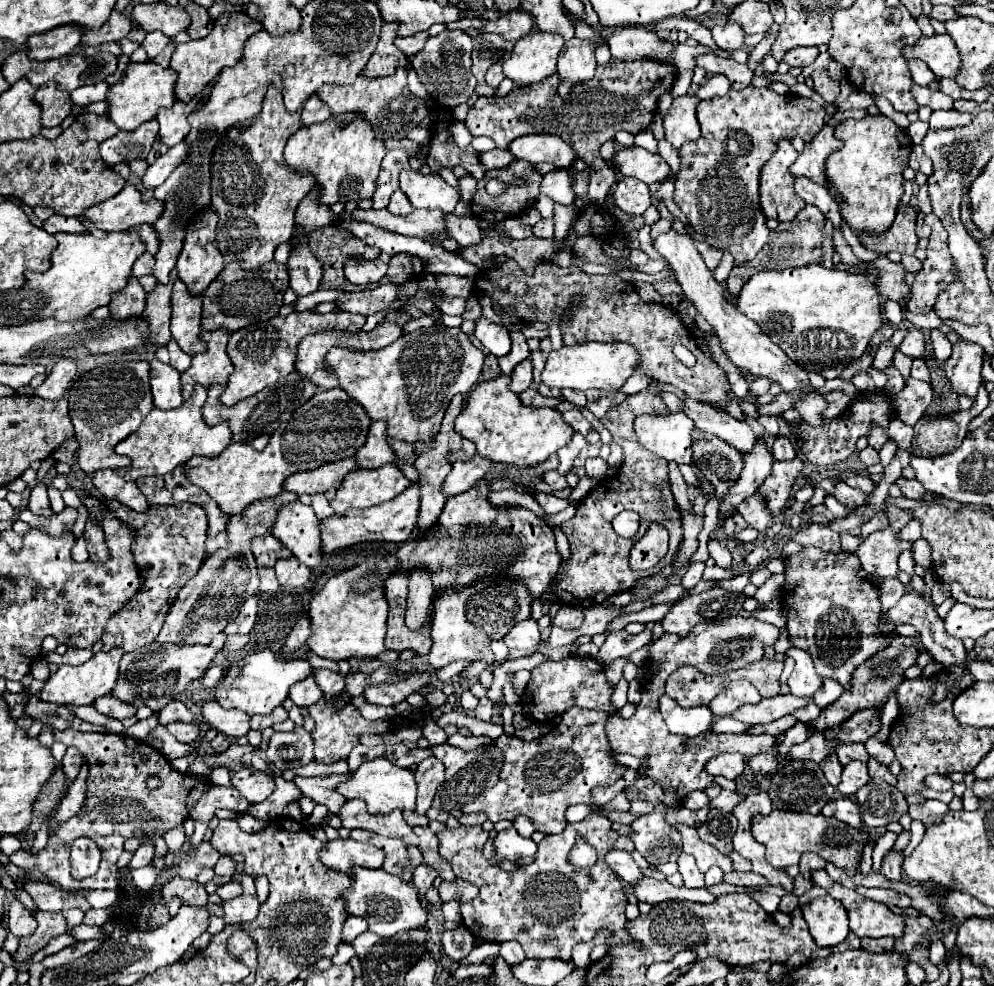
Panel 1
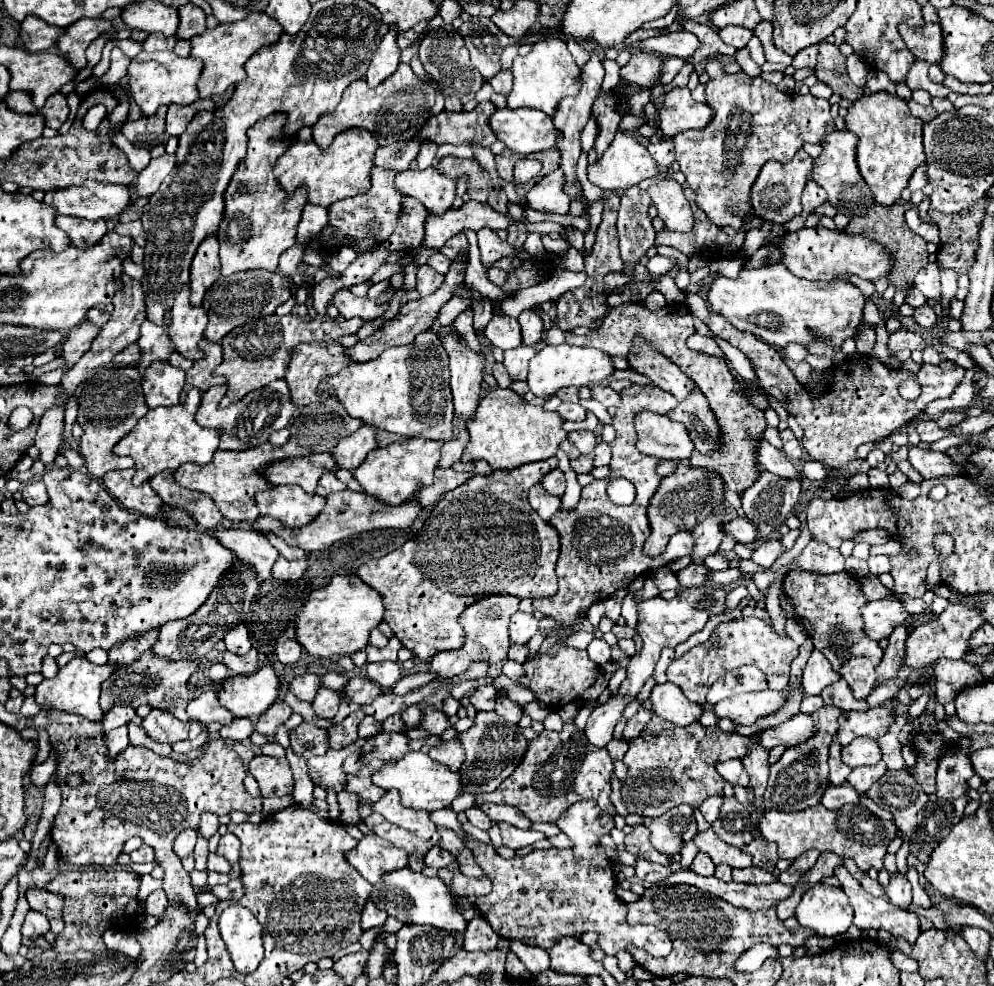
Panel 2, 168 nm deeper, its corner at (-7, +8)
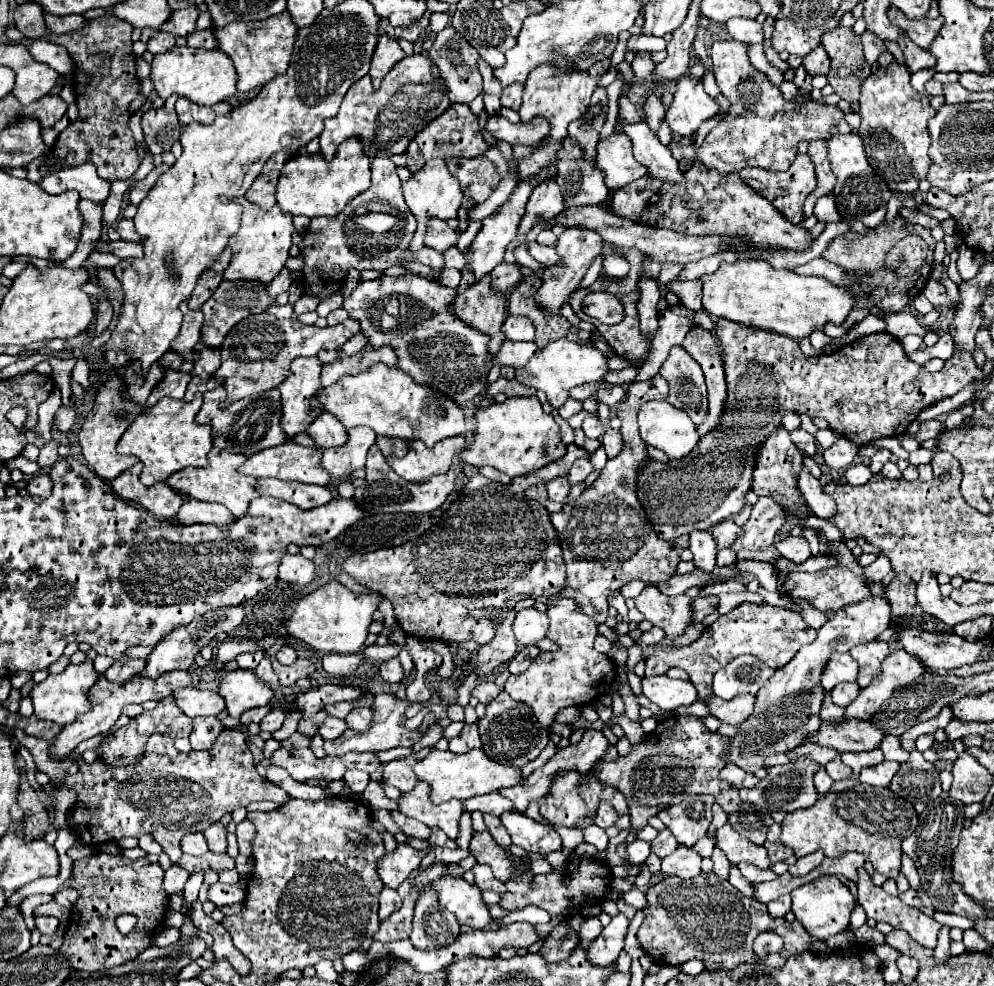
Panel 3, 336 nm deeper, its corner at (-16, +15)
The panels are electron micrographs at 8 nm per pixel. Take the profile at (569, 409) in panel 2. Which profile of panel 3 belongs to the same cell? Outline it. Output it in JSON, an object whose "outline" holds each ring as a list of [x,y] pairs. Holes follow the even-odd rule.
{"outline":[[[568,398],[568,400],[560,406],[558,414],[560,414],[562,418],[570,418],[570,416],[578,414],[580,410],[582,410],[582,402],[580,402],[580,400],[574,400],[574,398]]]}

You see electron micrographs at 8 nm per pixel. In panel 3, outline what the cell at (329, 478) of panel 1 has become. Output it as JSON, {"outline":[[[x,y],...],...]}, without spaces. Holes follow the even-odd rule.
{"outline":[[[284,442],[264,452],[256,452],[238,470],[256,478],[272,476],[280,480],[330,486],[328,474],[320,472],[320,450],[296,442]]]}

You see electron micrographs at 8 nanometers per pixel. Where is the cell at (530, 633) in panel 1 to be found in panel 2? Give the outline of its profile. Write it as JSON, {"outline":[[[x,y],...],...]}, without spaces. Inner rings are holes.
{"outline":[[[517,611],[509,619],[509,639],[511,643],[525,645],[539,629],[539,621],[531,613],[521,613]]]}

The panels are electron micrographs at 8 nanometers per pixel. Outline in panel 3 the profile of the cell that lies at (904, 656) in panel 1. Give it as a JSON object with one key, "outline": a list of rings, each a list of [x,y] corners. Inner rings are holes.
{"outline":[[[796,760],[796,764],[772,766],[768,768],[768,776],[760,780],[754,788],[742,788],[740,798],[766,812],[776,812],[776,810],[794,812],[800,808],[808,808],[818,800],[818,792],[814,786],[814,774],[818,770],[820,770],[820,764],[808,764],[808,760]]]}

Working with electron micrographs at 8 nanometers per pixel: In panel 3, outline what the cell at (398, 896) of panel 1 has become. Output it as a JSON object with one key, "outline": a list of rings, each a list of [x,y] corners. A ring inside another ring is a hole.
{"outline":[[[444,874],[428,884],[428,888],[422,888],[422,892],[436,892],[440,906],[456,914],[460,926],[486,928],[492,924],[492,916],[480,896],[480,888],[468,884],[460,876]]]}

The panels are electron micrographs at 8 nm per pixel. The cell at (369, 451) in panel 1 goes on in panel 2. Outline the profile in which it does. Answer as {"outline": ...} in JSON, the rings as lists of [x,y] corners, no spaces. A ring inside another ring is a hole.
{"outline":[[[359,427],[353,435],[341,439],[333,449],[333,459],[339,469],[353,471],[363,463],[369,451],[377,447],[375,441],[375,429],[373,427]]]}

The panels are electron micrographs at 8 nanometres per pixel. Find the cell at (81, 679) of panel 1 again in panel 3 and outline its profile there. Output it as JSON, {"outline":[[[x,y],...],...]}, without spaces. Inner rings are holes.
{"outline":[[[88,658],[82,664],[68,664],[68,668],[60,674],[50,674],[44,682],[36,684],[34,690],[30,692],[36,718],[52,720],[58,724],[70,724],[76,716],[80,716],[80,714],[88,712],[88,708],[92,708],[92,704],[88,704],[88,692],[98,678],[100,678],[100,674],[94,670],[94,662]]]}

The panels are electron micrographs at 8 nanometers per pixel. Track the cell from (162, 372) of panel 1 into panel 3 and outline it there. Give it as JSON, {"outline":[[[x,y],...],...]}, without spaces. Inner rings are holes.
{"outline":[[[166,370],[166,376],[160,384],[156,384],[156,388],[152,390],[152,394],[148,396],[146,404],[148,408],[154,406],[160,398],[164,396],[170,396],[170,398],[176,398],[176,400],[182,400],[184,398],[184,392],[186,392],[186,386],[190,382],[190,374],[188,372],[178,372],[178,370]]]}

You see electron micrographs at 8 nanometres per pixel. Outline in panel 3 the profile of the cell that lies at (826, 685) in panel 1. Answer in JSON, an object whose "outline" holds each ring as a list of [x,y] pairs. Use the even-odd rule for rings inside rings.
{"outline":[[[842,682],[842,684],[838,684],[838,686],[830,692],[834,704],[836,704],[836,706],[844,706],[844,708],[846,708],[850,702],[854,702],[858,694],[860,694],[860,686],[858,686],[856,682]]]}

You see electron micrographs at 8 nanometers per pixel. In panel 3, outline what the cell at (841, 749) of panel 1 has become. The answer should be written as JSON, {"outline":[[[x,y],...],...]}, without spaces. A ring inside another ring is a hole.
{"outline":[[[874,748],[872,752],[846,752],[840,756],[844,764],[848,764],[852,768],[852,778],[860,776],[860,770],[864,766],[874,766],[880,764],[884,760],[884,754],[880,748]]]}

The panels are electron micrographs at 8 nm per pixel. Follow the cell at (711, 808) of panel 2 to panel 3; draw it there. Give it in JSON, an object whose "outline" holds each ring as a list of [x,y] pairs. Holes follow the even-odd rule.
{"outline":[[[714,804],[714,806],[712,806],[712,812],[714,812],[714,818],[712,818],[712,822],[710,822],[708,836],[714,840],[714,832],[716,832],[720,826],[724,826],[724,824],[726,824],[726,814],[722,812],[722,808],[720,808],[718,804]]]}

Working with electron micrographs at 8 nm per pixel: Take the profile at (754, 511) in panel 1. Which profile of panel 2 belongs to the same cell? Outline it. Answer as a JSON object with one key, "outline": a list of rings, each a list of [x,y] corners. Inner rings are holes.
{"outline":[[[735,517],[731,521],[725,521],[721,525],[721,531],[725,535],[735,537],[737,543],[753,543],[755,541],[755,527],[751,527],[751,523],[747,523],[745,517]]]}

